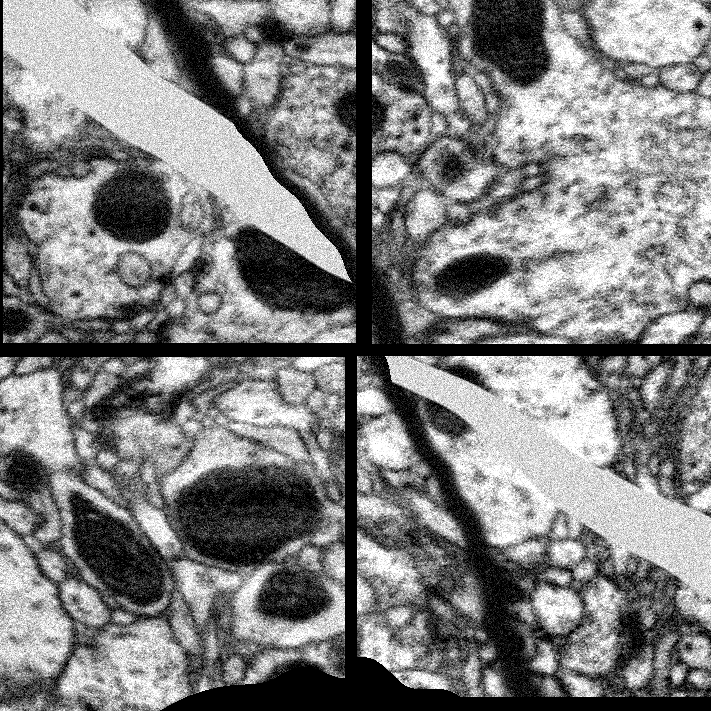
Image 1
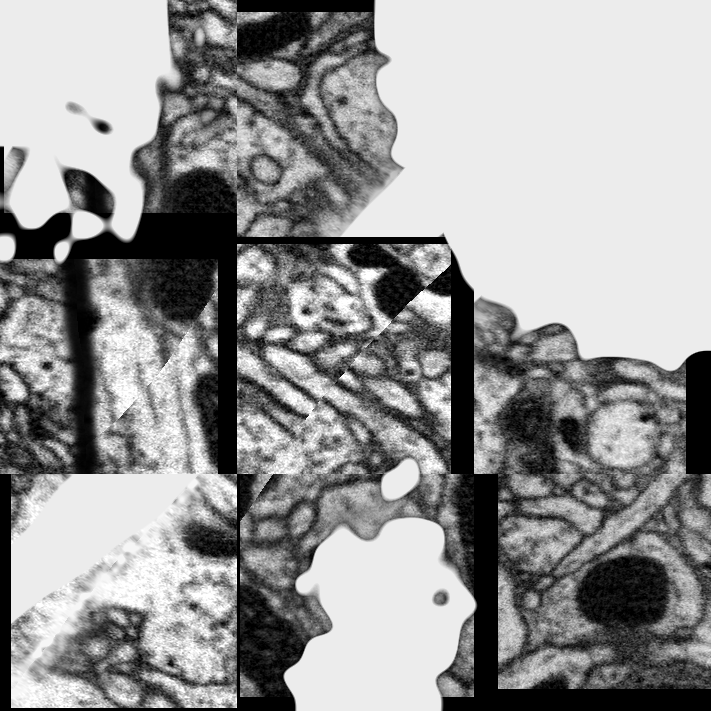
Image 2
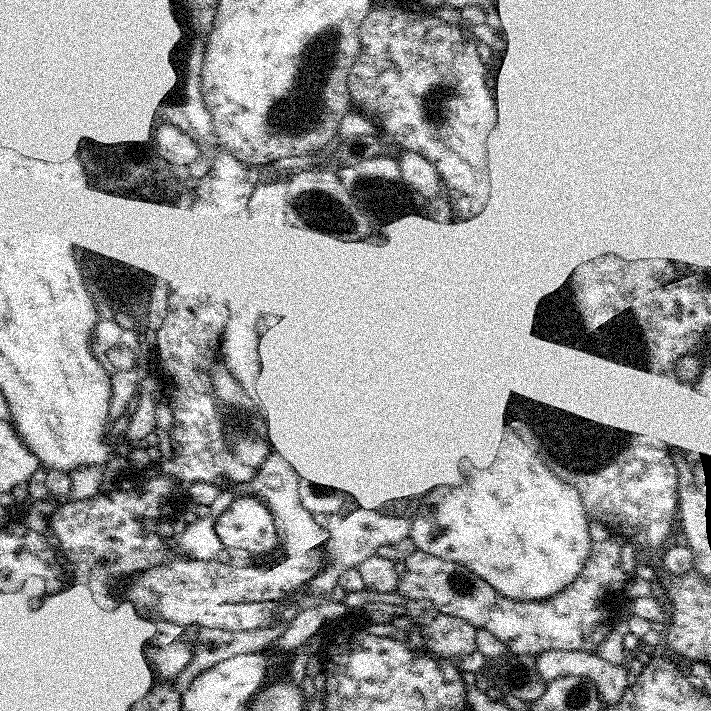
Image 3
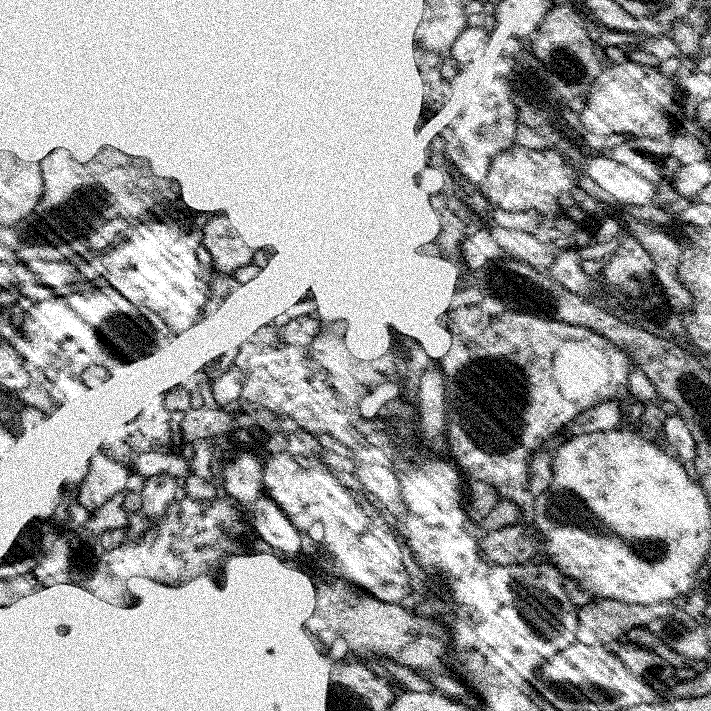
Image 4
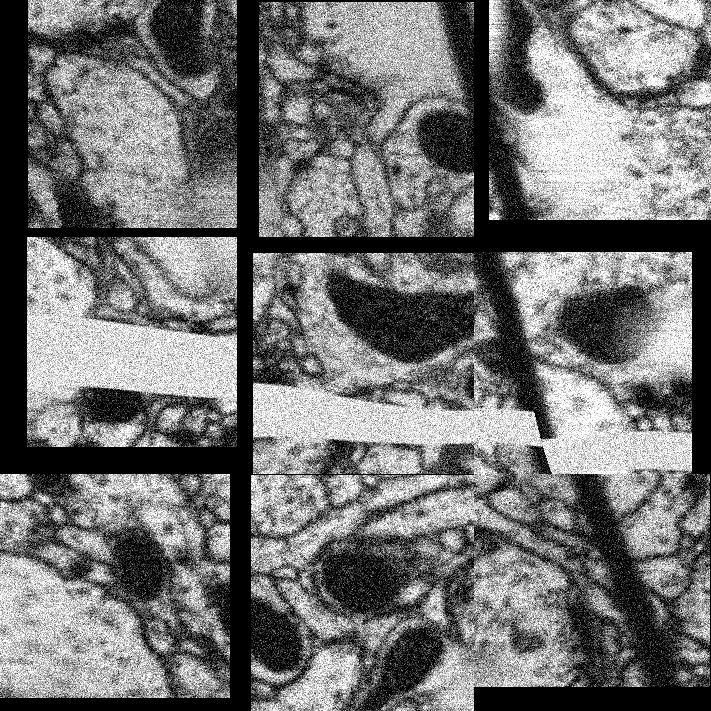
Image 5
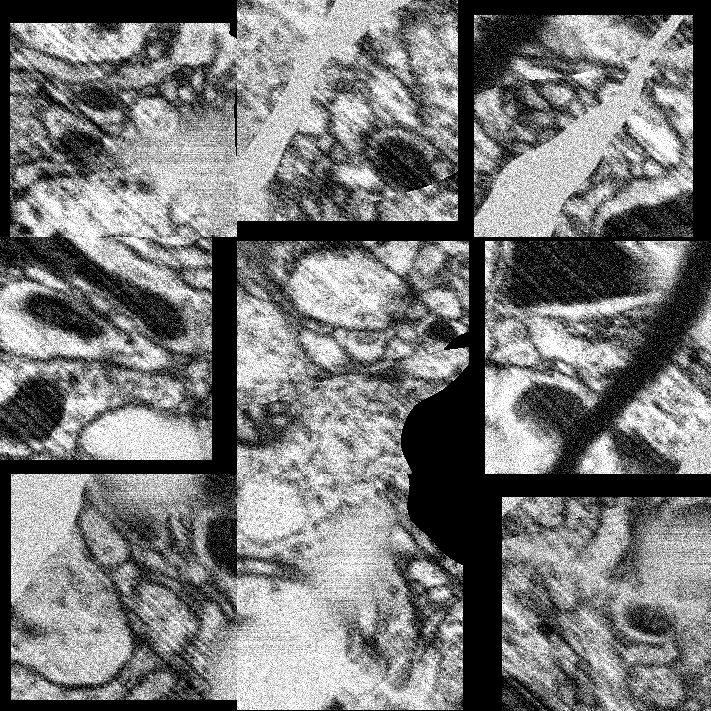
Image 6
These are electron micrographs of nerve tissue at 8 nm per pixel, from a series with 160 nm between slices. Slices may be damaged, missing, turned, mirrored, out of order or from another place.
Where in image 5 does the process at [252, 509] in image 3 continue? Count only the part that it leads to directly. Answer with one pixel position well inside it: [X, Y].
[389, 469]

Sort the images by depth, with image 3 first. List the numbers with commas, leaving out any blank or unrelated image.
3, 5, 1, 6, 4, 2

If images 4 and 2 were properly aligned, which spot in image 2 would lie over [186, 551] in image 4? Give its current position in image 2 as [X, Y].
[183, 583]

